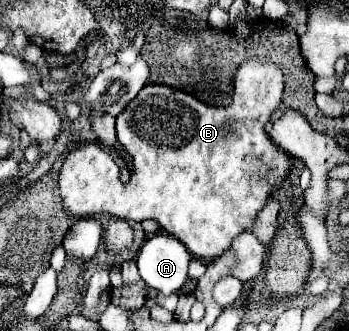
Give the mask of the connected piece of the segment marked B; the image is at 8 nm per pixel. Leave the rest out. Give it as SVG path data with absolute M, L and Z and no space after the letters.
M147 84L117 116L117 140L131 154L135 166L131 180L125 184L119 180L119 166L99 144L83 144L65 158L59 174L65 210L75 218L97 213L133 222L151 218L181 240L195 258L217 258L239 234L251 230L267 198L291 172L293 158L283 154L263 130L269 116L279 108L281 94L283 86L265 88L261 96L251 88L251 92L237 92L229 106L209 106L171 86Z

